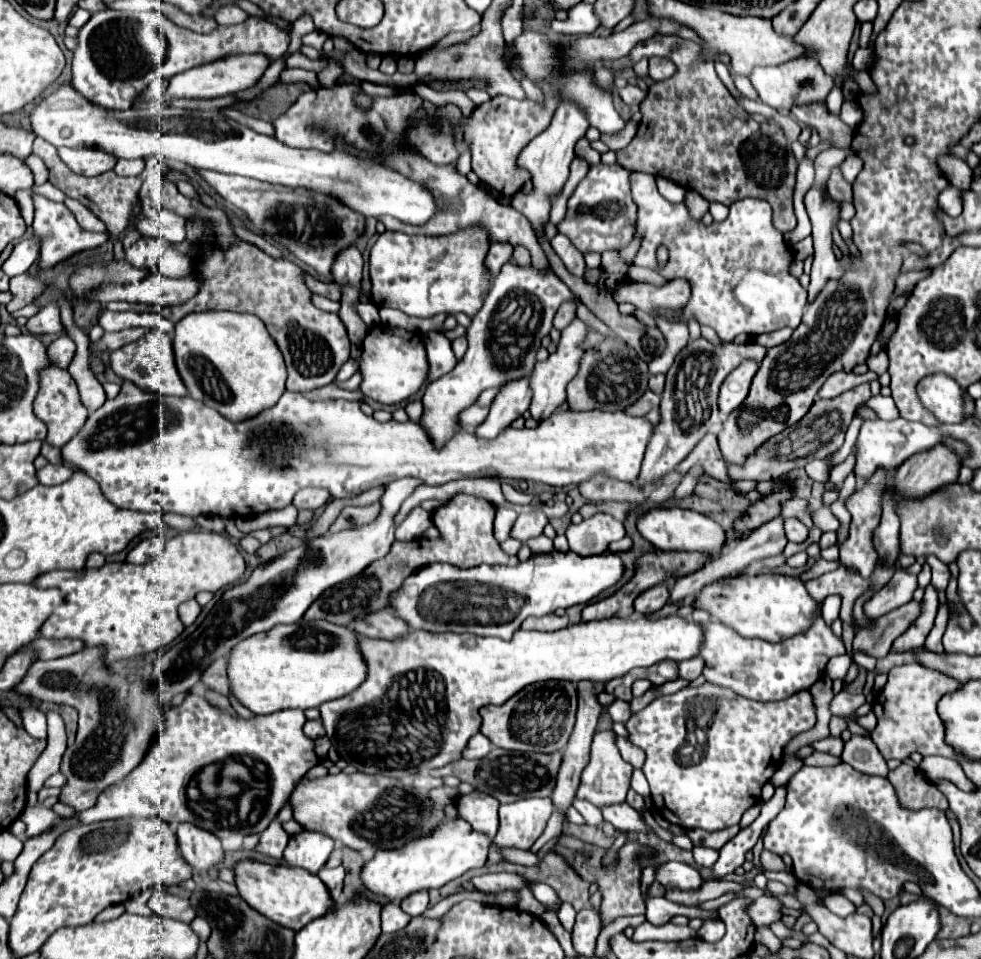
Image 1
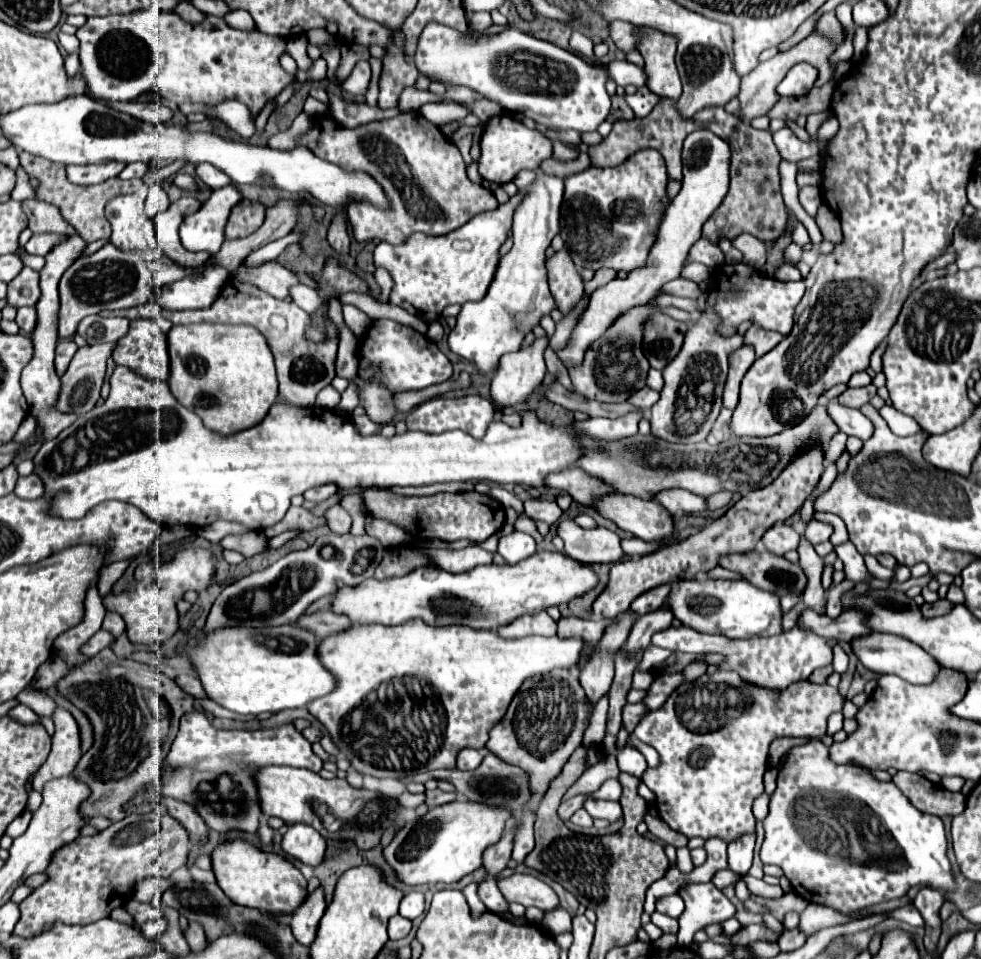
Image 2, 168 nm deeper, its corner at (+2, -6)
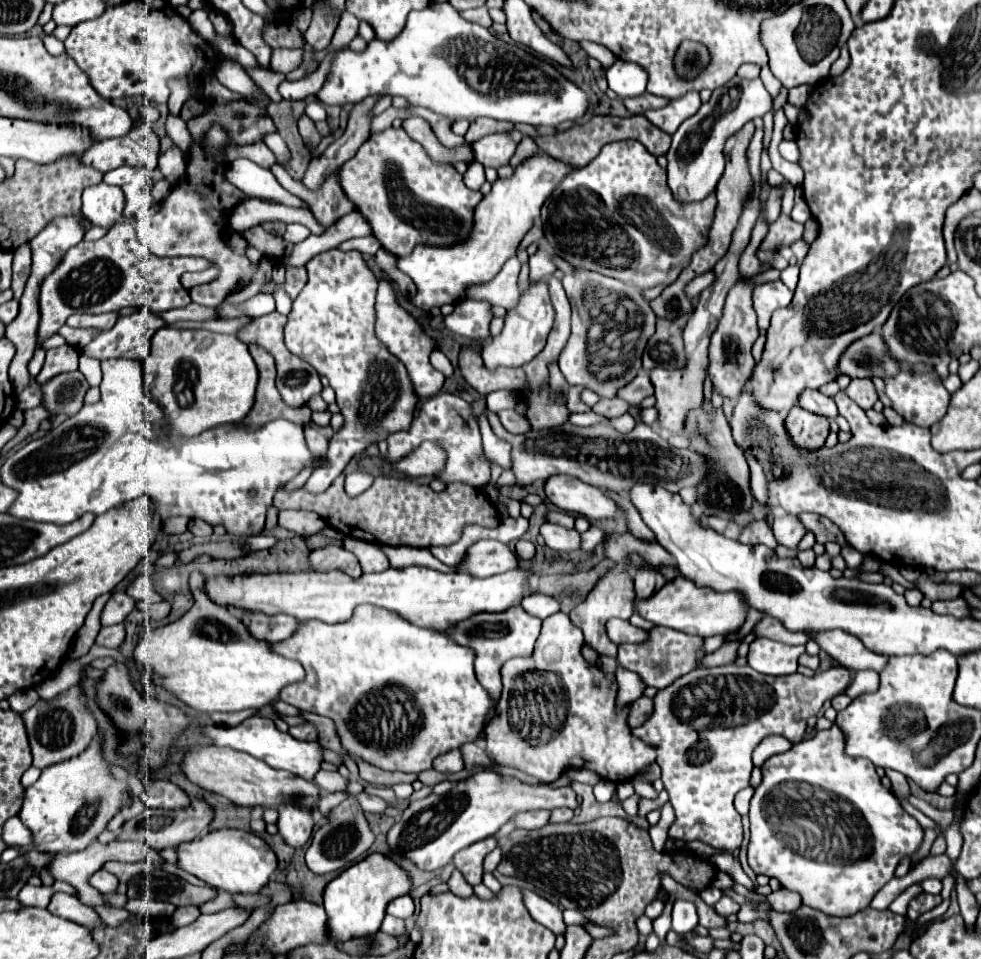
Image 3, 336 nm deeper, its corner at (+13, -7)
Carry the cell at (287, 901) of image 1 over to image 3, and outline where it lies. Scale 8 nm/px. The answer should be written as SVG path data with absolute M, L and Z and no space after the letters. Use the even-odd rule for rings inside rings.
M240 829L210 831L200 839L176 845L178 867L228 893L258 893L276 871L276 855L258 835Z

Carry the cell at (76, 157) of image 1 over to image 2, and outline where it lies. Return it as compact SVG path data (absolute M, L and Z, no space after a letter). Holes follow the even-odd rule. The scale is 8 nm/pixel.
M107 162L107 164L89 164L89 166L67 166L67 178L73 184L99 184L109 178L115 178L123 170L123 162Z

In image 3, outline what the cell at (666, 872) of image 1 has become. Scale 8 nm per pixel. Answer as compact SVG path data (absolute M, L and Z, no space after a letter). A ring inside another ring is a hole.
M676 901L672 909L672 931L690 933L698 925L696 907L690 901Z

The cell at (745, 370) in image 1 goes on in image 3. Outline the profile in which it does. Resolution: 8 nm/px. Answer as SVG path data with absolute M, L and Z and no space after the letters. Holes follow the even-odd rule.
M740 279L726 297L724 303L724 313L720 317L720 323L716 331L710 337L710 347L708 347L708 359L710 359L710 379L720 391L720 395L736 399L740 391L750 383L752 371L756 367L756 361L750 353L754 341L758 339L758 325L756 325L756 313L752 309L752 291L754 283L750 279Z

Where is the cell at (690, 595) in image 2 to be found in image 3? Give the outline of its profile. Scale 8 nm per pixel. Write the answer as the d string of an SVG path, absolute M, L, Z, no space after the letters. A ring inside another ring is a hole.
M678 575L672 581L666 581L666 585L660 591L656 591L656 595L648 599L636 599L636 607L638 607L638 615L654 625L670 627L700 637L726 635L740 629L744 623L744 613L742 613L744 599L740 593L736 591L718 593L708 587L698 587L682 575Z

